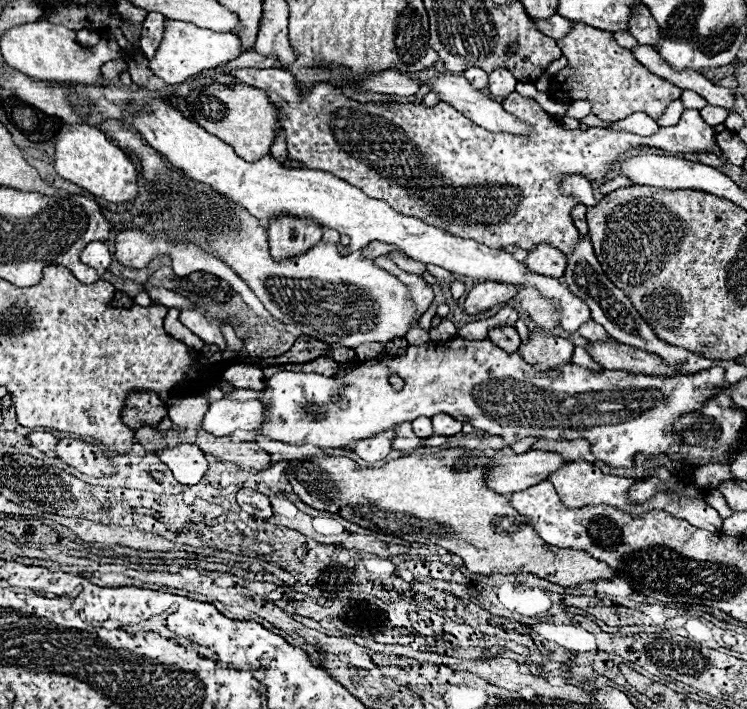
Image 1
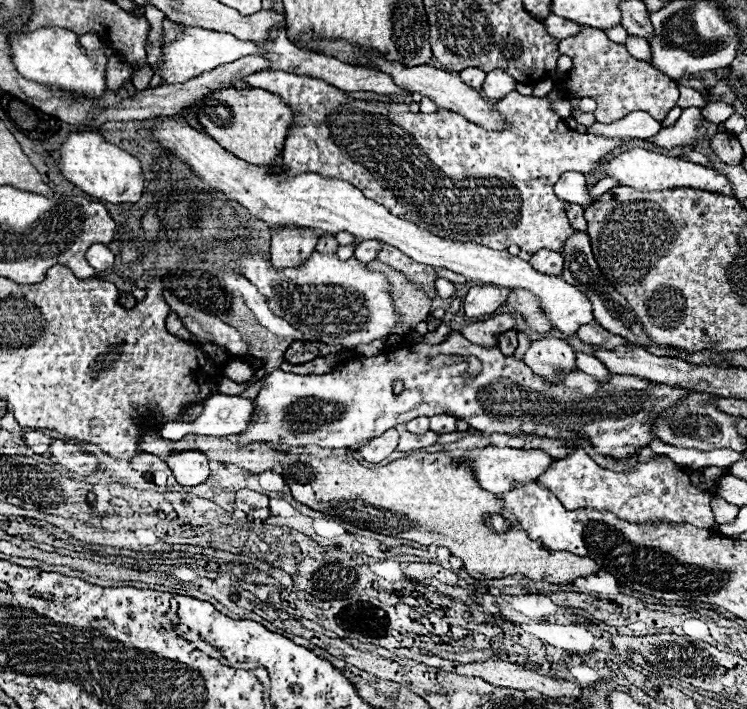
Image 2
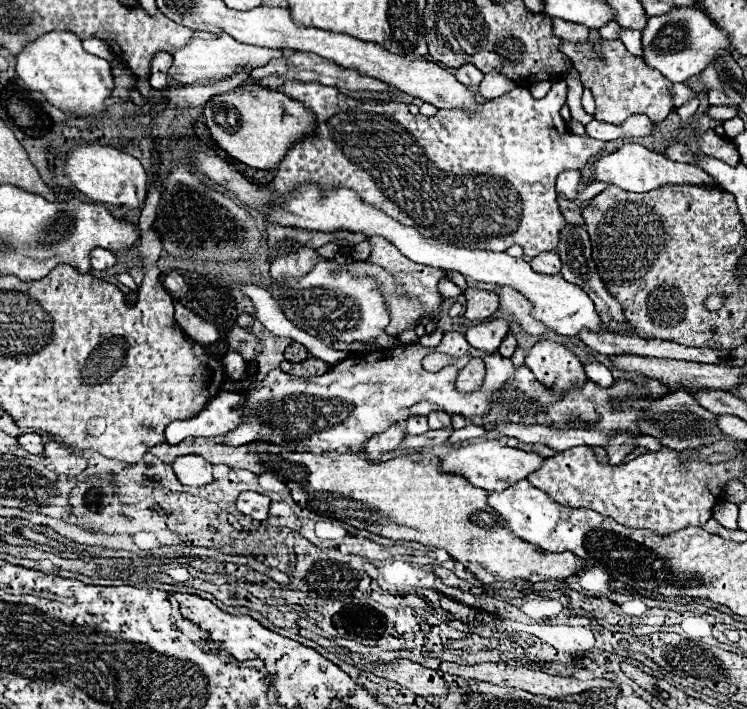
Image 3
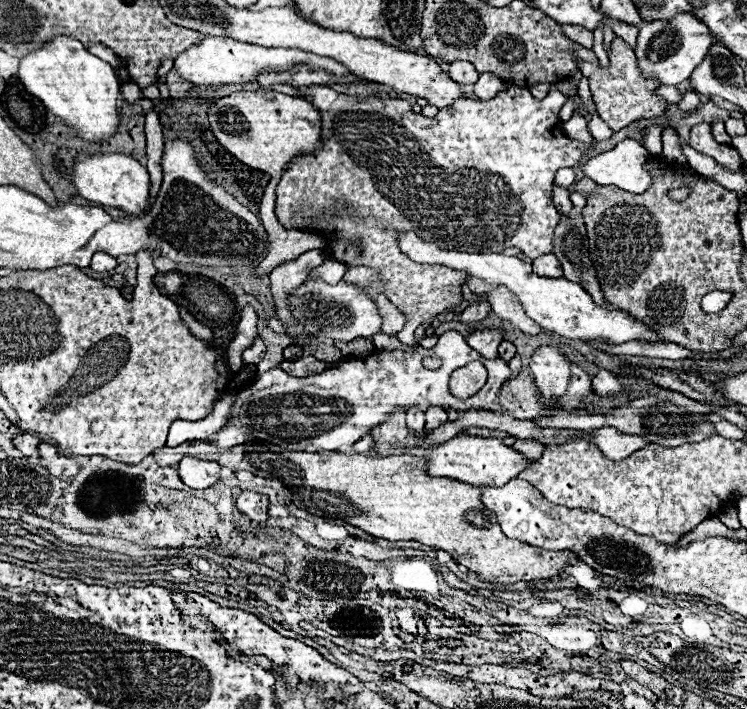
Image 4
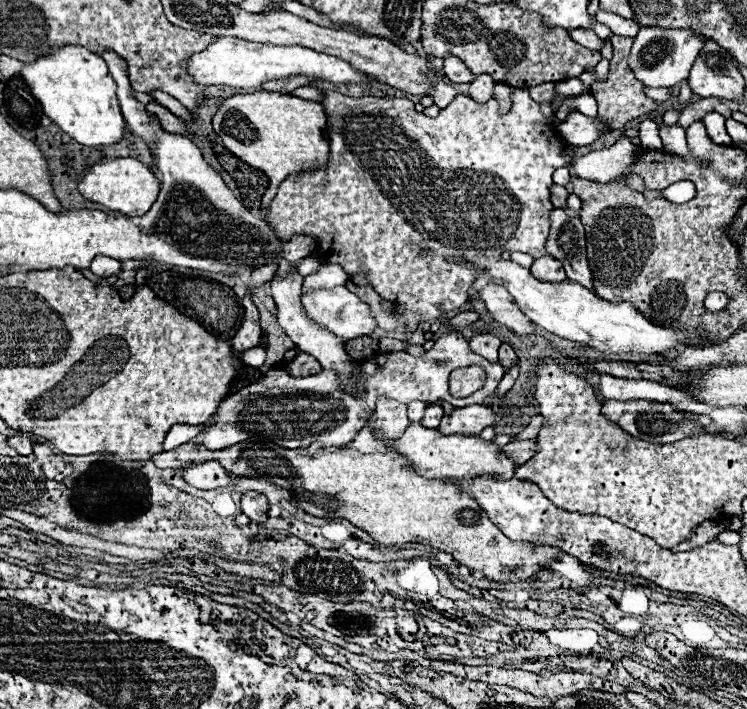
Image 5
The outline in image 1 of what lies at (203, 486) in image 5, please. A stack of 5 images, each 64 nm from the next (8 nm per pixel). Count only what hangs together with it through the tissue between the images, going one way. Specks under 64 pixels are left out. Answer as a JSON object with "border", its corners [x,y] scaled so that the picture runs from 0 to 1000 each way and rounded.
{"border":[[[241,626],[236,632],[222,632],[209,640],[220,654],[228,657],[228,663],[233,666],[233,674],[249,685],[265,683],[278,663],[273,638],[268,638],[268,632],[257,626]]]}

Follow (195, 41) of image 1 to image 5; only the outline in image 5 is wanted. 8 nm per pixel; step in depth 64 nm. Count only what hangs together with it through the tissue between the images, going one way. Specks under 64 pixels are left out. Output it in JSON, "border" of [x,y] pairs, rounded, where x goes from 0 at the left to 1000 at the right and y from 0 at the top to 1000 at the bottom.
{"border":[[[292,54],[278,65],[273,73],[265,73],[252,85],[252,104],[262,110],[265,118],[273,121],[311,121],[311,124],[340,124],[351,121],[361,113],[375,110],[394,110],[410,107],[423,116],[444,116],[444,118],[490,118],[498,116],[498,107],[490,107],[474,99],[463,85],[450,79],[423,73],[404,65],[367,65],[367,62],[348,62],[332,59],[321,54]]]}

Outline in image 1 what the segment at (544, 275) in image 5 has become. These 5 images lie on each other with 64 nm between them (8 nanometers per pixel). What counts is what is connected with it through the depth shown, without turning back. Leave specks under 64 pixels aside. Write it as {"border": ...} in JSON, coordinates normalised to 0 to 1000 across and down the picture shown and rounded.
{"border":[[[723,344],[707,355],[707,364],[701,367],[701,372],[712,384],[750,392],[755,386],[755,378],[758,378],[758,361],[750,358],[747,350],[739,350],[736,344]]]}

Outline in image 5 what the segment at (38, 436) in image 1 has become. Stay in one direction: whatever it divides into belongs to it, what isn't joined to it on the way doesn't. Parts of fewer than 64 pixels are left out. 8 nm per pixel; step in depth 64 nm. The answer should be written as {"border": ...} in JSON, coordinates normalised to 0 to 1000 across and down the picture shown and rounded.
{"border":[[[24,612],[24,615],[16,615],[11,618],[11,629],[19,632],[27,643],[37,643],[43,640],[43,618],[40,615],[32,615],[32,612]]]}

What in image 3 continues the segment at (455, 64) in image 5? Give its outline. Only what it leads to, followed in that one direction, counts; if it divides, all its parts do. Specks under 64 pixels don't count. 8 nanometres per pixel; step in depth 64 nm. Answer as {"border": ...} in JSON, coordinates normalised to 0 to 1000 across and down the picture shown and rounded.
{"border":[[[621,90],[616,96],[608,96],[608,107],[610,107],[610,113],[616,113],[624,121],[637,121],[637,118],[643,118],[648,104],[643,99],[637,99],[632,90]]]}

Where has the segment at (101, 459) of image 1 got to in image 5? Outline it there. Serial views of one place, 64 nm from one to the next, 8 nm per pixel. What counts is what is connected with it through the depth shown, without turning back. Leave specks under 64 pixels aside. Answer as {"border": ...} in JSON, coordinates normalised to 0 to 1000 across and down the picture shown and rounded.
{"border":[[[46,626],[43,638],[46,638],[48,649],[54,652],[56,666],[62,669],[64,677],[80,680],[80,677],[86,677],[88,671],[96,669],[96,657],[88,654],[78,640],[72,640],[62,626]]]}

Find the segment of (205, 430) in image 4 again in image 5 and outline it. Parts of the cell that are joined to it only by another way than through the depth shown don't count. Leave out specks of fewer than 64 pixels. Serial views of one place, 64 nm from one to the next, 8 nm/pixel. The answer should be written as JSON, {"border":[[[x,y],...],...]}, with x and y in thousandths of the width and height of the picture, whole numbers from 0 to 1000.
{"border":[[[233,598],[233,601],[225,606],[225,612],[222,612],[220,623],[217,623],[217,632],[220,632],[220,635],[230,635],[230,632],[236,632],[236,629],[241,629],[241,626],[249,626],[249,623],[257,621],[262,612],[268,612],[268,604],[273,604],[273,598],[268,598],[268,601]]]}

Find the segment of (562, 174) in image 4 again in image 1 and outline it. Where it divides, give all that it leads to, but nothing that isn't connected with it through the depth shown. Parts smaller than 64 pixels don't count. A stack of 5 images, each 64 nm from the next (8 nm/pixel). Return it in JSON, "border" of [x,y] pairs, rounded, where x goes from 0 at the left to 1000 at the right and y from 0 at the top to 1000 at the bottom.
{"border":[[[758,248],[750,257],[750,271],[752,274],[760,274],[760,276],[768,276],[776,288],[782,288],[787,293],[801,285],[793,276],[793,262],[790,262],[790,257],[782,248]]]}

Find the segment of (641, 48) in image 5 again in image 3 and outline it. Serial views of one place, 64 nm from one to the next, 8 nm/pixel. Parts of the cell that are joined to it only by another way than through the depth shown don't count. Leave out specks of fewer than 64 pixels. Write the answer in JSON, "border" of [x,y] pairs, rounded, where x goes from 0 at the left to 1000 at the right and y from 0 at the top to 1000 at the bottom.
{"border":[[[902,11],[889,23],[870,25],[859,42],[859,85],[867,96],[886,102],[897,116],[918,116],[945,96],[967,73],[977,73],[977,59],[937,11]]]}

